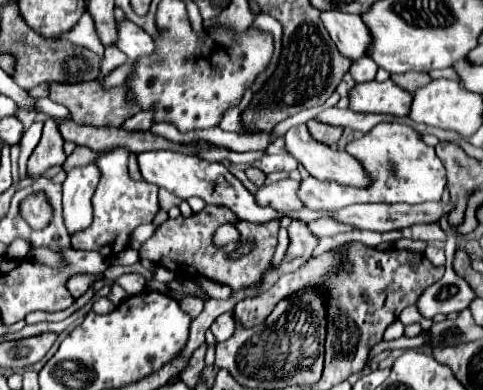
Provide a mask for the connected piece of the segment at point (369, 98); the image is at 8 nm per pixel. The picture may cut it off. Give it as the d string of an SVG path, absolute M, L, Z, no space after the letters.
M391 80L387 82L365 82L355 84L349 90L349 108L353 112L375 112L375 114L393 114L407 116L411 110L413 96Z

